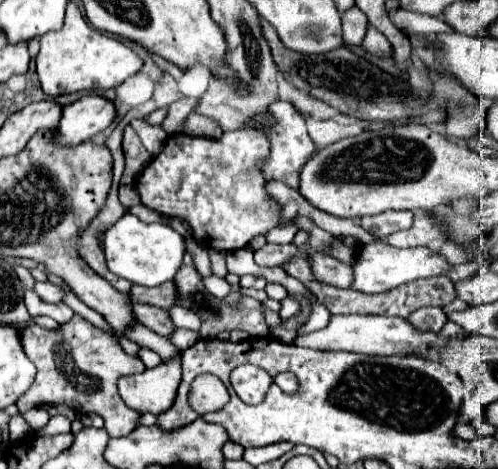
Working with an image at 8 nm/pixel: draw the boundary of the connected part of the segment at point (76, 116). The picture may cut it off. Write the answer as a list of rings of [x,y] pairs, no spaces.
[[[86,94],[74,104],[64,108],[60,126],[58,126],[58,138],[62,146],[76,146],[84,140],[90,140],[92,136],[106,130],[116,118],[116,106],[112,100],[98,96],[98,94]]]

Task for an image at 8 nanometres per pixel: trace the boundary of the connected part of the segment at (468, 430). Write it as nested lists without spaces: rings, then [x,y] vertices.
[[[456,424],[452,434],[454,434],[454,438],[462,438],[462,440],[476,440],[478,438],[472,424]]]

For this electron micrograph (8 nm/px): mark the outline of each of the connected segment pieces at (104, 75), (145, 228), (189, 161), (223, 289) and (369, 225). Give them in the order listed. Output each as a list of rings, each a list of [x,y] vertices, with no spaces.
[[[74,2],[66,8],[66,20],[62,30],[42,36],[40,52],[36,56],[36,74],[40,78],[42,90],[48,96],[72,94],[78,90],[104,90],[122,84],[128,76],[142,68],[142,58],[116,38],[110,38],[96,28],[92,28],[80,14]]]
[[[130,212],[106,230],[104,248],[108,268],[114,274],[130,280],[132,284],[142,286],[160,286],[162,282],[172,280],[182,266],[182,258],[186,254],[184,238],[176,230],[166,224],[146,224]]]
[[[234,130],[220,138],[172,134],[162,152],[138,176],[136,188],[150,210],[184,218],[198,242],[216,250],[246,248],[254,236],[282,224],[282,204],[266,192],[262,174],[268,154],[270,142],[260,130]]]
[[[204,278],[204,286],[210,296],[214,298],[226,298],[232,292],[232,286],[224,278]]]
[[[388,210],[378,216],[366,216],[358,224],[370,234],[374,234],[378,238],[386,238],[398,230],[408,230],[412,226],[412,212]]]

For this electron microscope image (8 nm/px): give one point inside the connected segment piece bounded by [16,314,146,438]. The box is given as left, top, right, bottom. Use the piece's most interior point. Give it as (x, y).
(78, 366)

